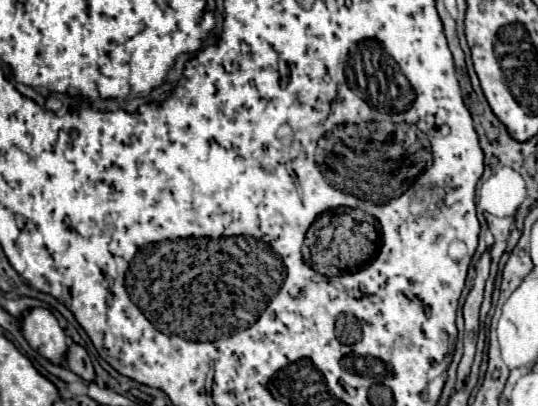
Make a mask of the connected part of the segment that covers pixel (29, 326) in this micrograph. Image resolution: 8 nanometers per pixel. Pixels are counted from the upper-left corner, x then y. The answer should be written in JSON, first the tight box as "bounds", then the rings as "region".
{"bounds":[20,307,68,363],"region":[[[44,307],[30,309],[22,317],[20,327],[22,327],[24,339],[34,351],[42,353],[52,363],[64,361],[64,353],[68,349],[66,333],[62,331],[58,319],[48,309]]]}

